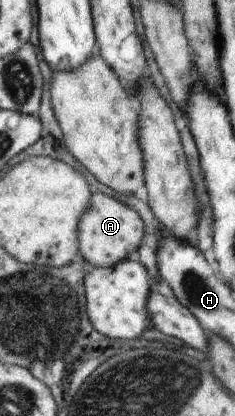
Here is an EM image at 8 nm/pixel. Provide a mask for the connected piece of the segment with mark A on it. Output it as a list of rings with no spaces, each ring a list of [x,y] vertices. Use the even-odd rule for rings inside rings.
[[[98,191],[93,192],[93,204],[89,204],[77,228],[77,232],[81,232],[81,256],[97,268],[113,268],[115,264],[125,260],[127,252],[130,254],[135,248],[139,248],[145,230],[139,213]]]

